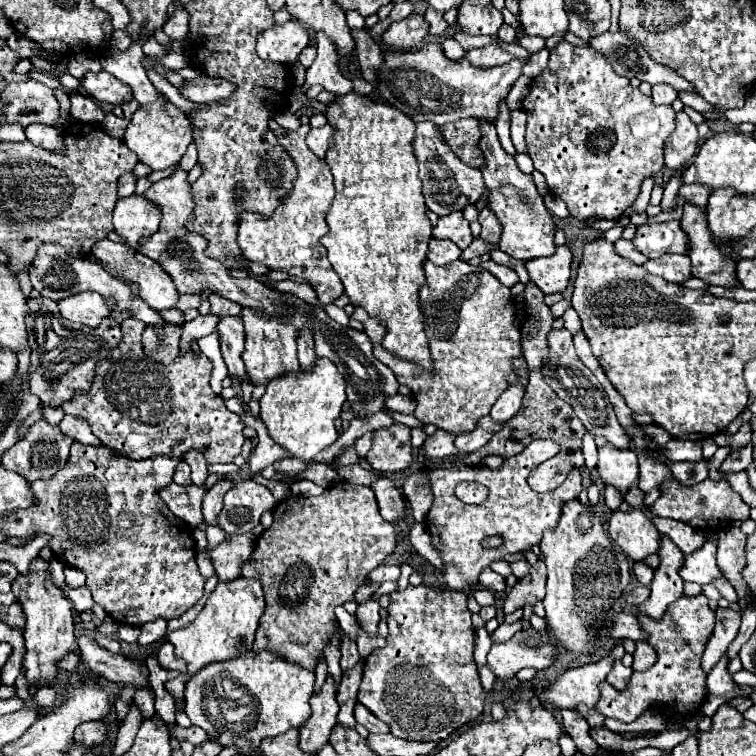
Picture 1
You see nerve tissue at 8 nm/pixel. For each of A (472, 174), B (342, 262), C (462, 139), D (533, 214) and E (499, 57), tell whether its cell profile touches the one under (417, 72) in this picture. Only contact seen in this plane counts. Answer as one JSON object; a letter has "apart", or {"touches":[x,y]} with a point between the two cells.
{"A":{"touches":[431,121]},"B":{"touches":[402,112]},"C":{"touches":[460,119]},"D":{"touches":[487,119]},"E":{"touches":[486,69]}}

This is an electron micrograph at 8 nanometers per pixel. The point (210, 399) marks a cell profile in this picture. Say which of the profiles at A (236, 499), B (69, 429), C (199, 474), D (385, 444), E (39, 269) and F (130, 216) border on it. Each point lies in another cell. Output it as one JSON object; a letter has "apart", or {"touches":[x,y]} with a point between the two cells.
{"A":"apart","B":{"touches":[87,425]},"C":{"touches":[198,452]},"D":"apart","E":{"touches":[140,320]},"F":"apart"}

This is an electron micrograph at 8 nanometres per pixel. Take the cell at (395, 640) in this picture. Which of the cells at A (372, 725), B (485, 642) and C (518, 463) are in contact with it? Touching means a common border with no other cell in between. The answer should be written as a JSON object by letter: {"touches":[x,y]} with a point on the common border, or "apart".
{"A":{"touches":[375,715]},"B":{"touches":[473,650]},"C":{"touches":[456,590]}}

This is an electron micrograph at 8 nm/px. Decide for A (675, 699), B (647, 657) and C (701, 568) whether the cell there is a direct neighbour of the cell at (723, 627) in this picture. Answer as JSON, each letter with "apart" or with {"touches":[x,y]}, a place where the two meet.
{"A":{"touches":[706,644]},"B":"apart","C":"apart"}

